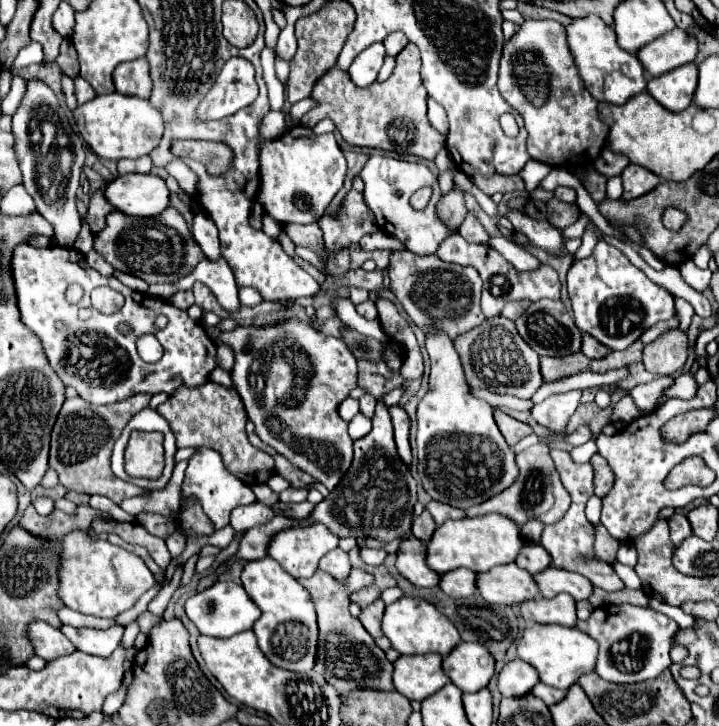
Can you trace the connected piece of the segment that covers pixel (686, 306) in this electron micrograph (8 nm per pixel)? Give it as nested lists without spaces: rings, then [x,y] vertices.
[[[684,301],[683,303],[676,302],[675,311],[676,317],[679,320],[679,329],[686,333],[691,325],[694,310],[687,301]]]

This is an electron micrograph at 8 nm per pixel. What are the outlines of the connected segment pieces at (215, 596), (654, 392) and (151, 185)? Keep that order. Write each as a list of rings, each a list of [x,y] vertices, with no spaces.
[[[217,580],[213,586],[205,588],[203,592],[197,592],[191,598],[187,598],[185,612],[201,634],[213,638],[229,638],[233,634],[249,630],[257,620],[257,616],[261,614],[259,608],[253,604],[253,600],[243,592],[243,586],[231,580]]]
[[[661,376],[661,378],[655,378],[653,382],[647,382],[647,384],[639,384],[635,386],[629,396],[633,398],[635,406],[639,410],[653,410],[655,408],[655,400],[661,396],[661,392],[673,384],[673,378],[671,376]]]
[[[123,174],[105,186],[105,198],[129,216],[157,216],[169,204],[165,180],[153,174]]]

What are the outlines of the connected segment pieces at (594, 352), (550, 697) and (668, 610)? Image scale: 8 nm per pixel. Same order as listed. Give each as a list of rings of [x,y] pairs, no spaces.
[[[583,334],[583,342],[581,342],[581,352],[589,358],[603,358],[607,356],[609,348],[605,348],[599,340],[593,340],[593,336]]]
[[[541,682],[533,688],[533,694],[535,694],[537,698],[541,698],[547,706],[557,704],[559,700],[563,700],[563,698],[565,698],[565,690],[557,690],[557,688],[545,686],[545,684],[541,684]]]
[[[656,600],[656,602],[654,601],[649,603],[649,608],[661,612],[675,620],[681,628],[690,628],[694,624],[693,616],[686,614],[680,607],[670,606]]]

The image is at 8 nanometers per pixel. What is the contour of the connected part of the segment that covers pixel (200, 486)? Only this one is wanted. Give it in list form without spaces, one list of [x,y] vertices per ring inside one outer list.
[[[199,448],[199,452],[189,460],[185,482],[181,488],[181,502],[189,500],[189,498],[195,498],[201,504],[203,512],[209,516],[209,520],[215,524],[217,530],[229,524],[229,514],[233,508],[255,502],[255,494],[251,492],[251,488],[227,472],[219,452],[207,450],[207,448]]]

